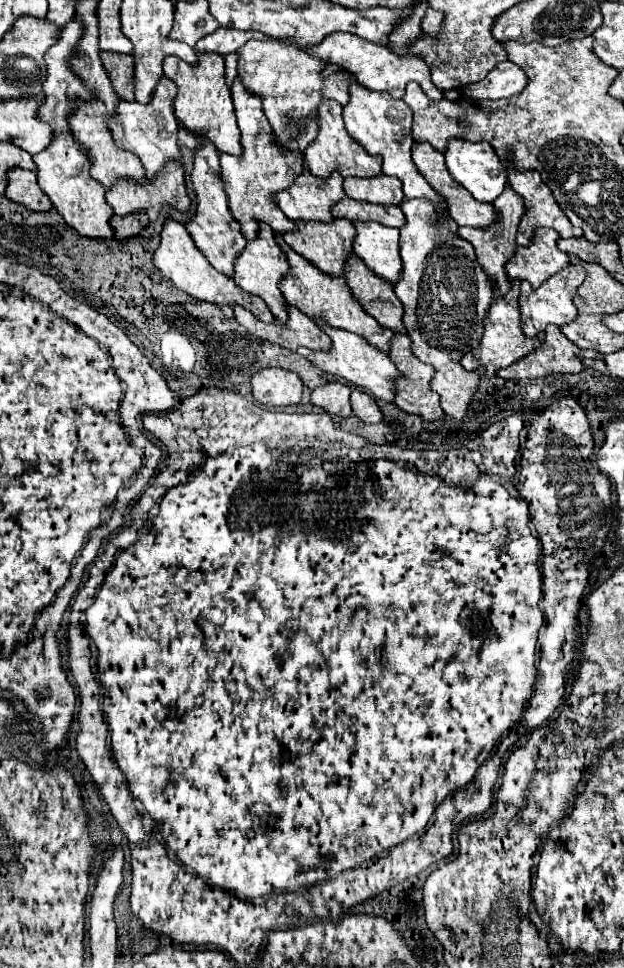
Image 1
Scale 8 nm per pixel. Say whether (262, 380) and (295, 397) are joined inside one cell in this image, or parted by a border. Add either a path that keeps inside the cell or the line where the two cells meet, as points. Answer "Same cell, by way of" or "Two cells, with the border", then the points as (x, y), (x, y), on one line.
Same cell, by way of (280, 381)

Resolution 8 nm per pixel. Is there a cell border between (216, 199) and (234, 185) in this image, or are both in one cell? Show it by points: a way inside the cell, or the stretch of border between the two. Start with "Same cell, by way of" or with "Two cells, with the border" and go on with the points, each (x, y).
Two cells, with the border (220, 153), (221, 179), (223, 180), (224, 192), (227, 194), (227, 203), (233, 219), (239, 223), (241, 233), (243, 233), (247, 240)

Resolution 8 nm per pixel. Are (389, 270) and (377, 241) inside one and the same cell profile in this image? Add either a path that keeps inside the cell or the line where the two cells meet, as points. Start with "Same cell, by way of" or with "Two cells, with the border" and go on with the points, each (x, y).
Same cell, by way of (377, 258)

